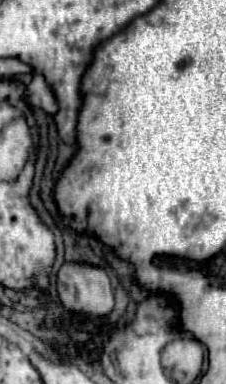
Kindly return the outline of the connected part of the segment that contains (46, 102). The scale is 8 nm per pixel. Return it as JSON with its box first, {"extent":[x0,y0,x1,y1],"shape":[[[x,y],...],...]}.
{"extent":[26,74,58,114],"shape":[[[36,74],[34,80],[28,84],[28,92],[26,92],[26,100],[32,108],[42,108],[48,114],[56,114],[58,112],[58,102],[56,96],[50,88],[50,84],[46,82],[46,78],[42,74]]]}

